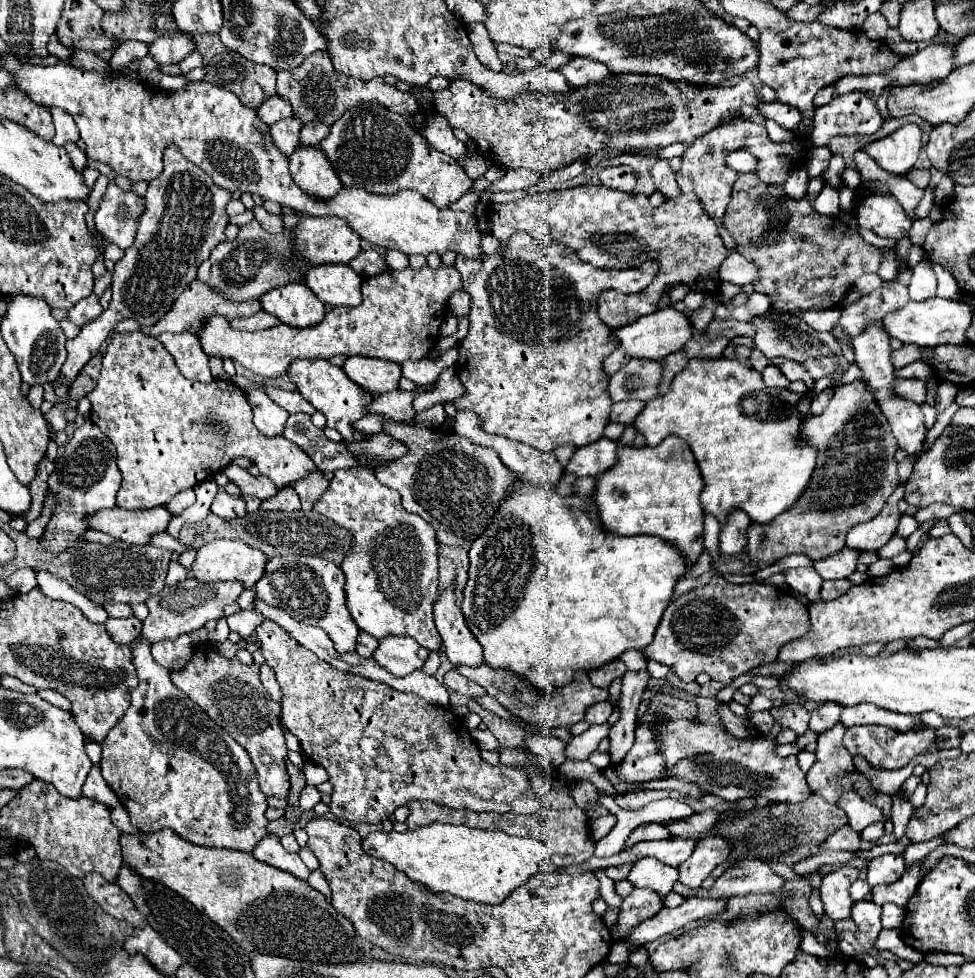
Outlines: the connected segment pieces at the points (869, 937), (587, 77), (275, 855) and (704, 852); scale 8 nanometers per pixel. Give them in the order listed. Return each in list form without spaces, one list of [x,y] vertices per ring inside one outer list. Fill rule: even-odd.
[[[865,899],[857,901],[857,903],[853,903],[851,919],[859,927],[859,933],[855,935],[857,941],[867,949],[873,947],[873,941],[877,939],[879,931],[883,929],[881,927],[881,907],[873,901],[865,901]]]
[[[571,57],[563,67],[559,67],[559,73],[573,85],[587,85],[603,81],[605,77],[611,77],[613,73],[599,61],[587,59],[587,57]]]
[[[267,833],[259,843],[257,847],[253,849],[253,857],[257,861],[263,861],[267,865],[273,865],[281,871],[287,871],[299,879],[307,879],[309,877],[309,869],[303,865],[303,861],[299,859],[297,853],[289,853],[283,849],[281,841],[277,835],[273,833]]]
[[[719,835],[699,841],[695,845],[695,851],[691,853],[691,857],[677,867],[679,869],[679,883],[683,883],[691,889],[701,887],[701,883],[711,875],[711,871],[719,863],[727,861],[727,857],[731,855],[731,847],[733,847],[733,843],[729,839],[719,837]]]

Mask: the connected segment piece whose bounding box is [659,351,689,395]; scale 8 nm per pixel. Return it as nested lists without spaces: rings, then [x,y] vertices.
[[[675,351],[675,355],[669,355],[667,359],[663,359],[663,363],[665,363],[665,365],[663,365],[663,381],[661,381],[661,385],[659,385],[659,393],[661,393],[661,395],[667,393],[671,379],[673,379],[679,371],[683,371],[683,367],[689,363],[689,359],[687,359],[687,353],[685,353],[685,351]]]

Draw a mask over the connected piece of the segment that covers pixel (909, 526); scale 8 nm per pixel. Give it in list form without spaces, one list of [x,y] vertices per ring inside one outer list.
[[[903,515],[901,521],[899,521],[899,527],[897,527],[897,533],[895,533],[895,535],[907,539],[907,537],[913,535],[917,529],[921,529],[921,525],[917,523],[917,519],[911,517],[911,515]]]

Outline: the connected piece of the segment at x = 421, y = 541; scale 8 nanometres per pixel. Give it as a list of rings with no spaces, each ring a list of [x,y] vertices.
[[[355,467],[345,471],[335,471],[327,491],[313,507],[317,513],[327,515],[339,527],[345,527],[353,535],[353,543],[341,563],[345,573],[347,589],[347,609],[359,629],[383,639],[385,635],[409,635],[427,651],[441,649],[443,641],[433,623],[433,601],[437,599],[437,577],[439,577],[439,557],[437,557],[437,539],[433,537],[431,525],[419,515],[407,513],[401,505],[399,493],[381,485],[367,467]]]

